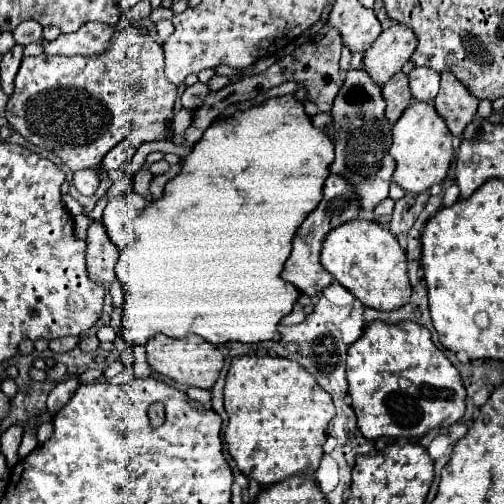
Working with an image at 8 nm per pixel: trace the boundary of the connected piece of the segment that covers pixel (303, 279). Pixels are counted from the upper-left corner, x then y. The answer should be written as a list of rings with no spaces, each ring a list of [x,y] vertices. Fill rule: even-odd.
[[[330,175],[326,179],[326,183],[324,183],[324,197],[322,197],[320,205],[308,215],[308,219],[302,223],[300,231],[294,237],[292,253],[286,259],[286,265],[284,265],[284,271],[282,271],[282,279],[294,283],[308,297],[322,295],[322,291],[334,281],[332,275],[328,275],[328,271],[324,271],[324,267],[320,263],[322,243],[324,243],[326,235],[334,227],[344,225],[348,221],[354,221],[354,219],[358,219],[358,215],[360,215],[360,199],[354,193],[352,185],[344,177],[340,177],[340,175]]]

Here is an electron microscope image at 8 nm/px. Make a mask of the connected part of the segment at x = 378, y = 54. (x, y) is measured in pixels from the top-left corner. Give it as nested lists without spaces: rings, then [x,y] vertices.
[[[392,25],[380,33],[380,37],[364,53],[364,69],[372,75],[376,85],[384,85],[396,75],[410,59],[418,45],[416,33],[410,27]]]

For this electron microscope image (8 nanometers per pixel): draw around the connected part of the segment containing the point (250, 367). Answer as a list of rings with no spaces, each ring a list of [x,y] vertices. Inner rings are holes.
[[[236,357],[226,377],[224,407],[230,417],[226,429],[228,451],[234,457],[240,473],[244,473],[248,479],[254,479],[260,485],[274,485],[306,469],[308,475],[312,475],[318,469],[320,459],[324,455],[322,445],[326,441],[326,427],[334,419],[336,409],[330,393],[326,393],[316,383],[316,379],[298,363],[284,357]]]

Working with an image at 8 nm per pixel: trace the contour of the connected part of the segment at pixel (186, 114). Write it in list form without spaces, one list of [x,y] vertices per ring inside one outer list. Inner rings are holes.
[[[180,109],[178,113],[174,113],[174,117],[170,121],[170,133],[182,133],[182,131],[186,131],[188,123],[192,123],[192,111]]]

